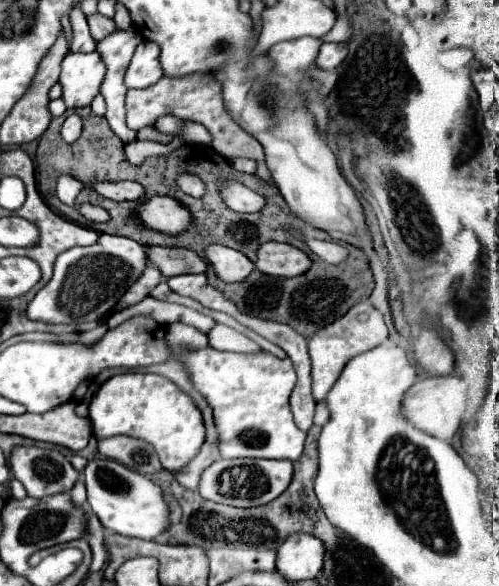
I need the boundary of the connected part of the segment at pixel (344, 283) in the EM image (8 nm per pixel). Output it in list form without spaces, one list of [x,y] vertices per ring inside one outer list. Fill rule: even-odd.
[[[351,247],[351,257],[341,265],[327,265],[315,257],[311,269],[297,277],[271,277],[261,271],[253,271],[241,283],[225,283],[223,295],[231,299],[239,311],[253,317],[285,323],[309,339],[317,329],[333,323],[335,319],[343,317],[353,305],[367,299],[373,291],[373,285],[375,283],[365,253]]]

